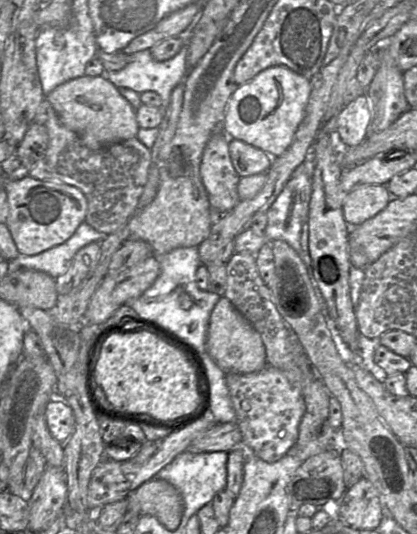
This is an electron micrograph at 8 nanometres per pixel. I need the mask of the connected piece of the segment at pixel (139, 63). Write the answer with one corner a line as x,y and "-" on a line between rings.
188,28
183,32
181,37
184,38
185,45
180,52
173,58
166,61
156,61
151,51
143,50
131,55
131,61
120,71
104,72
102,75
117,88
128,88
141,94
146,91
156,92
161,96
162,106
160,109
165,111
171,100
173,89
183,80
188,74
188,42
191,37
192,28

